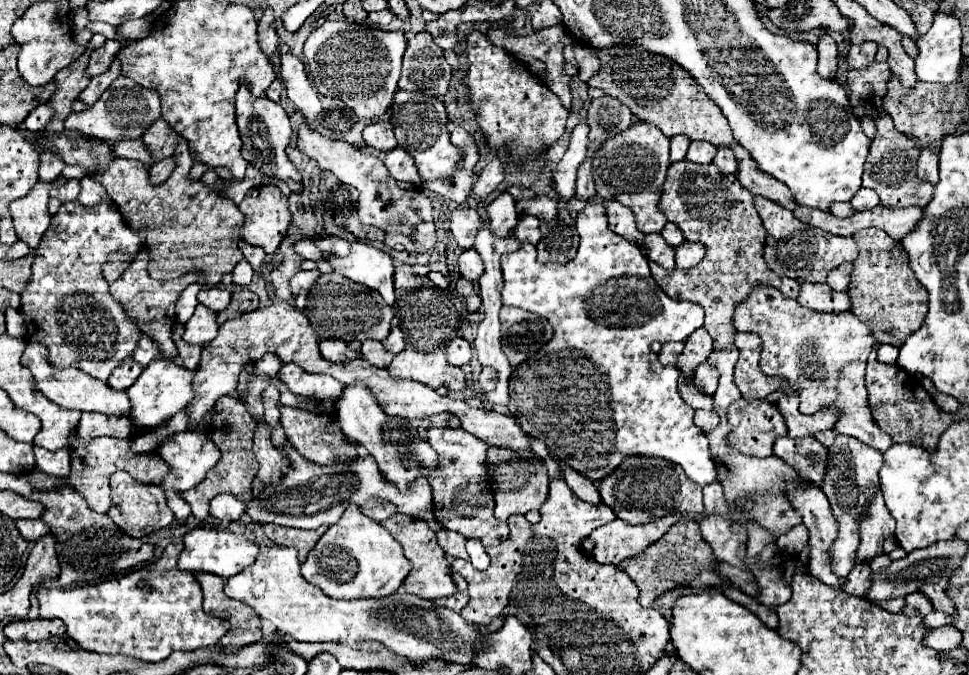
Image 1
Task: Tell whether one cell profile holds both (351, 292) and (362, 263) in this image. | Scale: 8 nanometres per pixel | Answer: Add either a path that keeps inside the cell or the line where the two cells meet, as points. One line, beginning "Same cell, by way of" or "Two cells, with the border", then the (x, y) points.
Two cells, with the border (334, 272), (347, 277), (351, 281), (355, 281), (355, 283), (360, 283), (373, 291), (379, 292), (379, 295), (387, 305), (394, 306)

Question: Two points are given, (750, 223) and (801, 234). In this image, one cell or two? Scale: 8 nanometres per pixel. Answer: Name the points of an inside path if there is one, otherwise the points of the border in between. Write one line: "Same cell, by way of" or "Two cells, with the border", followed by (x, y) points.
Two cells, with the border (754, 196), (755, 209), (759, 217), (761, 217), (766, 231), (763, 257), (767, 267), (774, 274), (790, 277), (800, 284)

